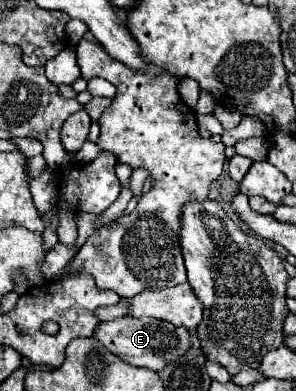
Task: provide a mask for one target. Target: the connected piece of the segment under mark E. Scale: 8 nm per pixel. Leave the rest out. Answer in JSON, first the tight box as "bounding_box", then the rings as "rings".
{"bounding_box":[95,316,191,372],"rings":[[[123,316],[115,318],[109,322],[101,322],[97,326],[95,338],[111,350],[115,356],[125,360],[131,366],[139,368],[149,368],[153,372],[161,372],[167,364],[177,362],[177,358],[185,356],[191,340],[189,340],[189,330],[183,326],[173,326],[171,322],[161,322],[157,318],[133,318],[133,316]]]}

